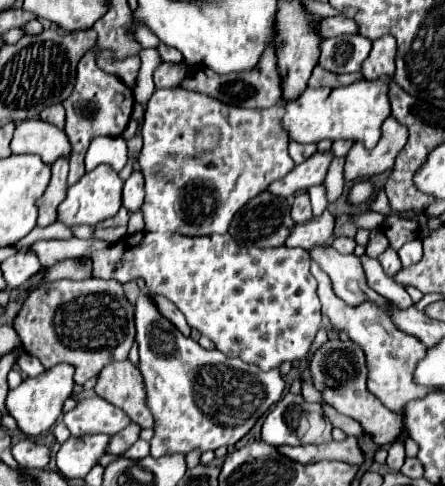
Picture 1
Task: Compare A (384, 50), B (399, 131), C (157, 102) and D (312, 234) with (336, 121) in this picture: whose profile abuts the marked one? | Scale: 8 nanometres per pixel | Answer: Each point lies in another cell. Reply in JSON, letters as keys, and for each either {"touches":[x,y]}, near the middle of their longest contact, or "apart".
{"A":{"touches":[378,78]},"B":{"touches":[377,141]},"C":{"touches":[280,122]},"D":"apart"}

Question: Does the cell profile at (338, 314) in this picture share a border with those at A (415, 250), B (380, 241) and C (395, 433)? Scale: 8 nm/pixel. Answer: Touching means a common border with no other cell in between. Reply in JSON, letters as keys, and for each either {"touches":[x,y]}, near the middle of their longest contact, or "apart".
{"A":"apart","B":"apart","C":{"touches":[367,379]}}

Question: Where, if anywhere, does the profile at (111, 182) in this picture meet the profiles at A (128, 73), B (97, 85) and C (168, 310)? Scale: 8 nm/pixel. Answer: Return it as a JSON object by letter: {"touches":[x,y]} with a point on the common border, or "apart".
{"A":"apart","B":{"touches":[77,179]},"C":"apart"}

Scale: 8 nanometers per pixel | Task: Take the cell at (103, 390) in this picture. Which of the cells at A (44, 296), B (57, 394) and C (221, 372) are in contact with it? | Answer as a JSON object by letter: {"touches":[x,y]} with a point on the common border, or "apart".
{"A":{"touches":[112,361]},"B":"apart","C":{"touches":[145,396]}}

